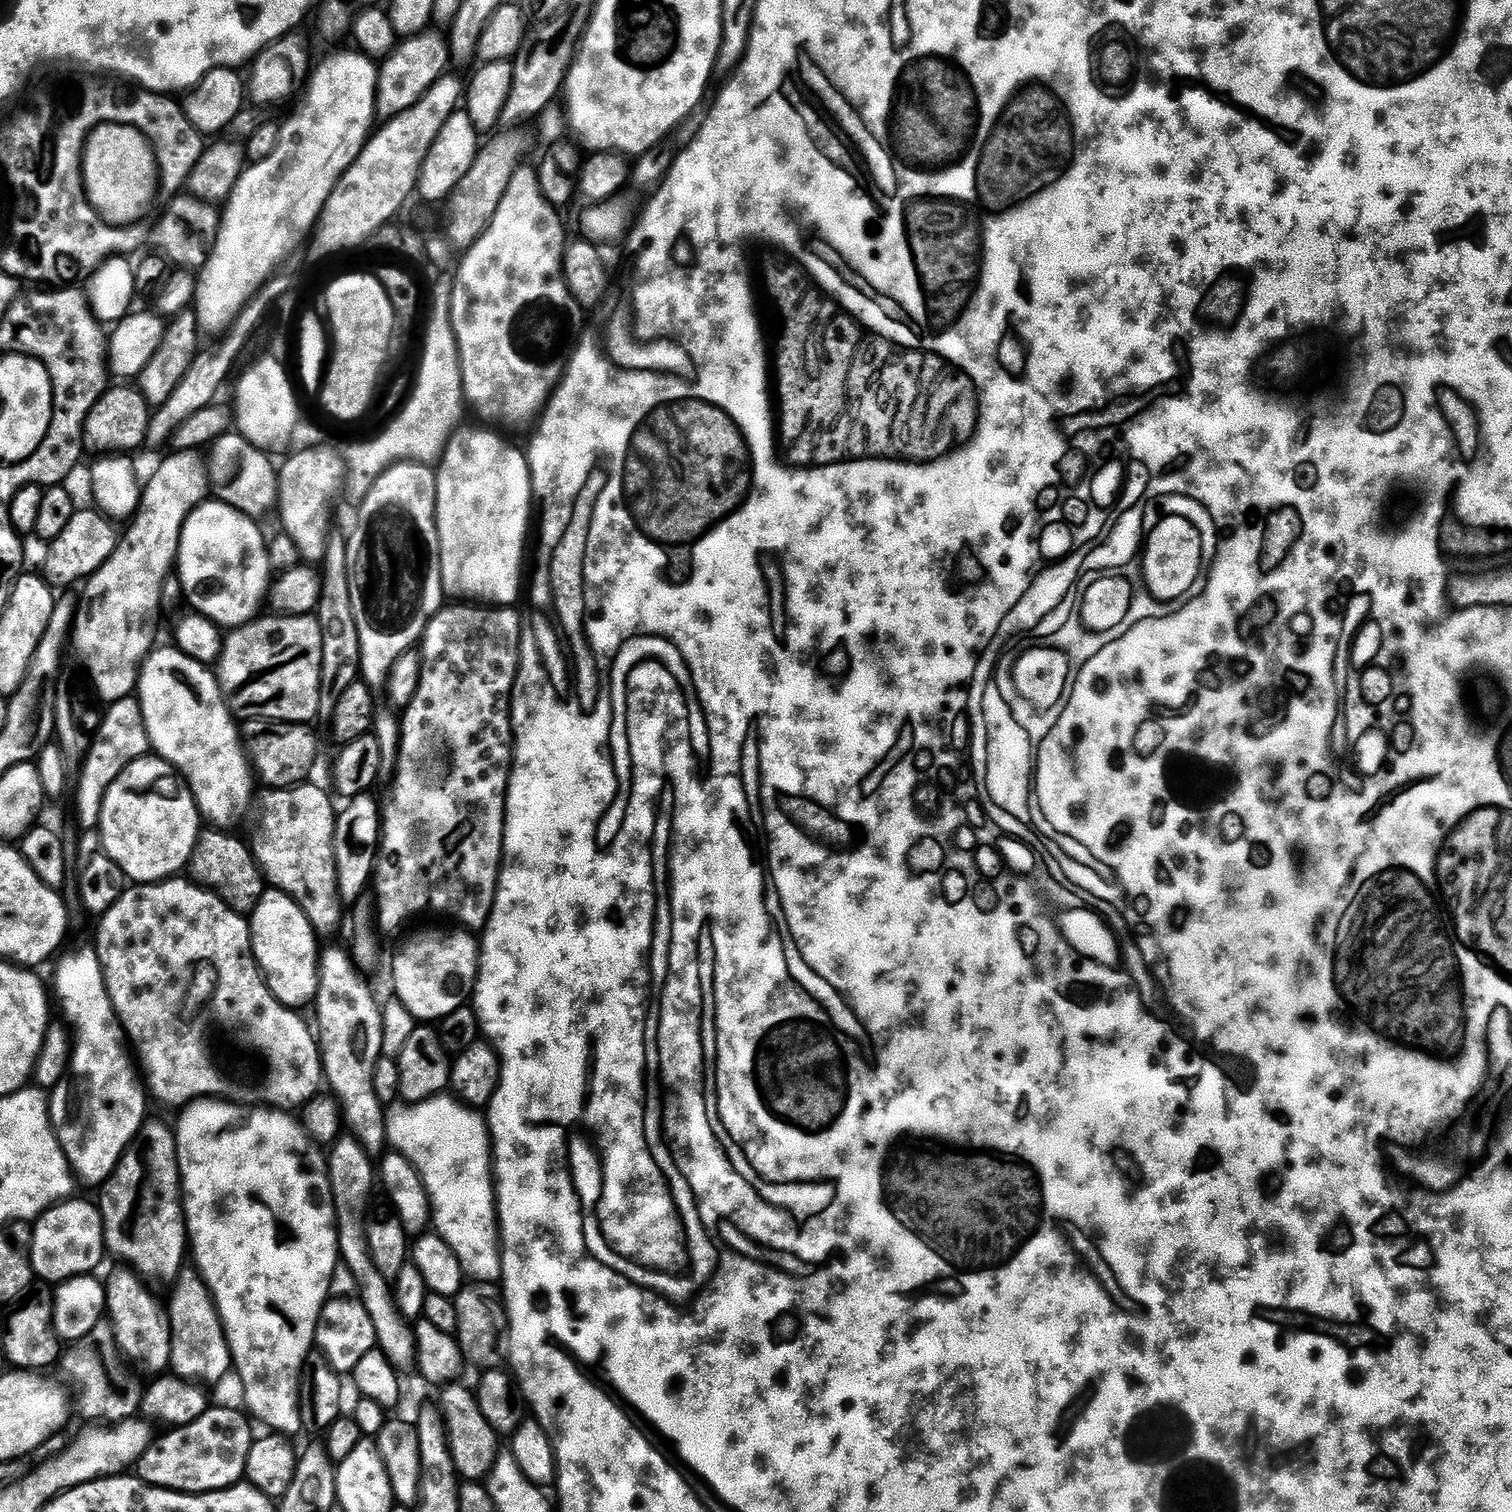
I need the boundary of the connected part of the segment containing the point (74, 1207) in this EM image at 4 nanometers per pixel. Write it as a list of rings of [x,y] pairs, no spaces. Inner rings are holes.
[[[69,1198],[53,1204],[32,1228],[32,1271],[43,1283],[59,1286],[75,1276],[95,1273],[106,1257],[104,1219],[99,1207],[88,1200]]]

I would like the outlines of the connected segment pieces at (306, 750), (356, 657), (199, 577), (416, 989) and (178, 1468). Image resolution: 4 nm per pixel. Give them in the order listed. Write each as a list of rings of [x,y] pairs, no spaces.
[[[250,720],[243,725],[250,762],[269,789],[294,788],[311,777],[320,744],[310,729],[308,724],[285,724],[282,720]]]
[[[329,539],[328,553],[322,561],[322,585],[318,619],[322,626],[322,678],[320,679],[320,710],[328,718],[335,717],[336,703],[342,698],[346,686],[361,675],[360,639],[354,622],[354,606],[350,602],[348,577],[348,550],[343,539]]]
[[[212,498],[189,514],[181,531],[175,567],[178,576],[180,572],[184,596],[199,615],[213,620],[224,630],[240,628],[257,619],[274,580],[268,557],[269,541],[266,536],[264,540],[256,524],[259,523],[253,517]]]
[[[432,928],[412,936],[392,960],[394,996],[404,1004],[417,1022],[439,1022],[465,1007],[476,991],[476,975],[480,973],[480,946],[471,931],[447,932]]]
[[[212,1406],[202,1414],[202,1418],[165,1431],[168,1433],[161,1440],[160,1437],[153,1439],[150,1447],[140,1455],[140,1479],[156,1488],[169,1488],[171,1492],[197,1494],[217,1492],[231,1484],[241,1483],[248,1471],[248,1459],[254,1439],[253,1421],[241,1412],[236,1408]]]

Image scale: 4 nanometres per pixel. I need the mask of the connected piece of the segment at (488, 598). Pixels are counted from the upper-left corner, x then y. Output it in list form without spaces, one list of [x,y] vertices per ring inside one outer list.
[[[481,429],[453,433],[436,472],[436,526],[443,590],[447,597],[456,600],[509,607],[517,603],[522,586],[522,562],[532,504],[534,508],[532,471],[521,449],[518,451],[504,442],[499,433]]]

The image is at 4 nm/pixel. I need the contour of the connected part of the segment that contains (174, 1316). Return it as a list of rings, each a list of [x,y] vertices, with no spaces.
[[[181,1271],[176,1277],[172,1288],[172,1301],[167,1301],[168,1321],[172,1323],[172,1362],[171,1371],[177,1376],[183,1376],[193,1382],[201,1382],[203,1385],[216,1384],[227,1372],[233,1371],[232,1352],[228,1349],[228,1339],[224,1333],[224,1323],[220,1321],[220,1311],[216,1308],[216,1299],[208,1289],[207,1282],[199,1271]]]

